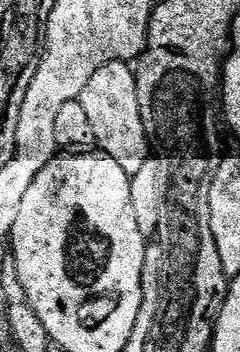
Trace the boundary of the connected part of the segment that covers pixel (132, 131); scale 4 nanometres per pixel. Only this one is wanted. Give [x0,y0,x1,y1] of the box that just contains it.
[81,61,145,173]

